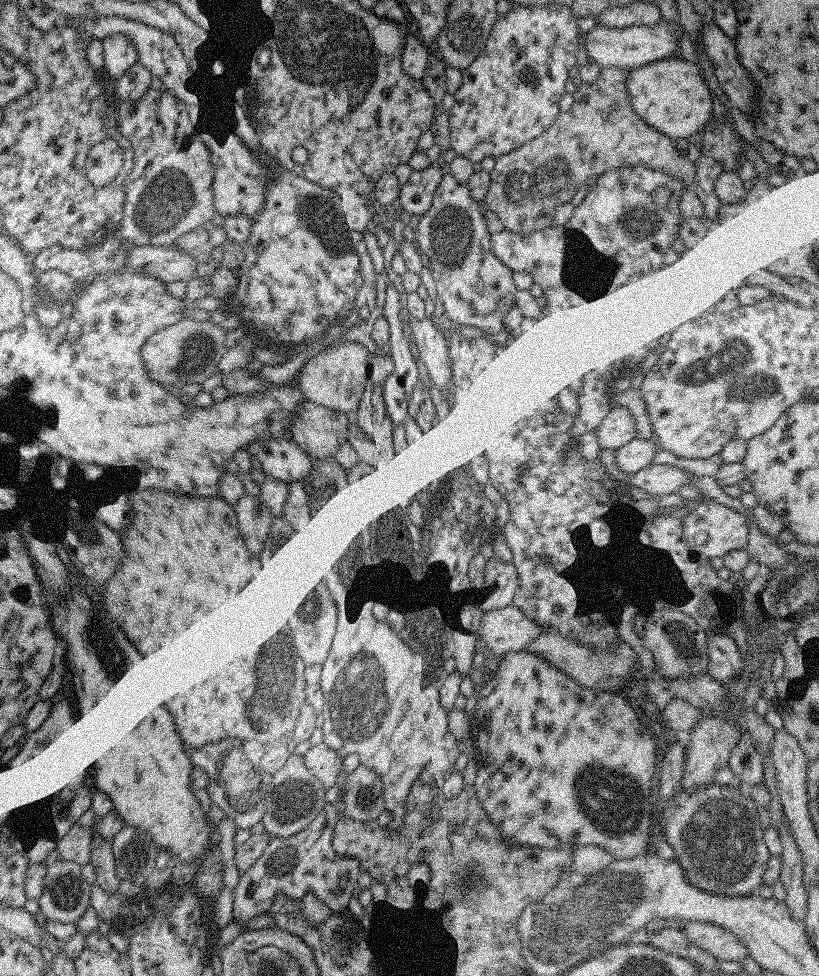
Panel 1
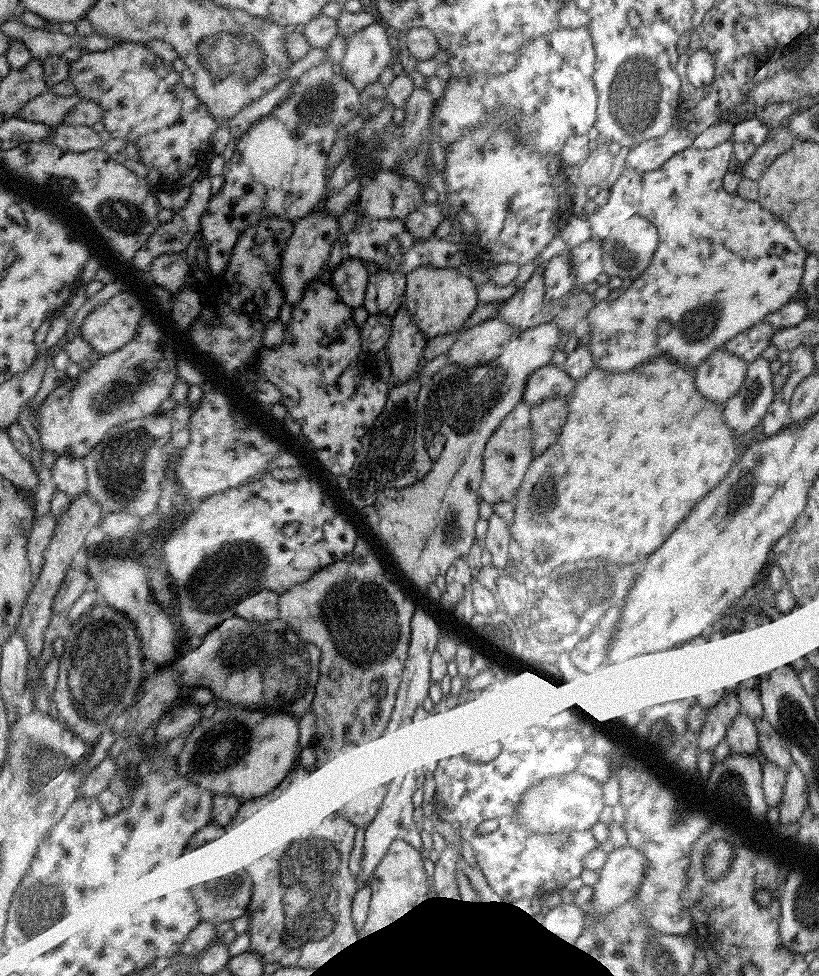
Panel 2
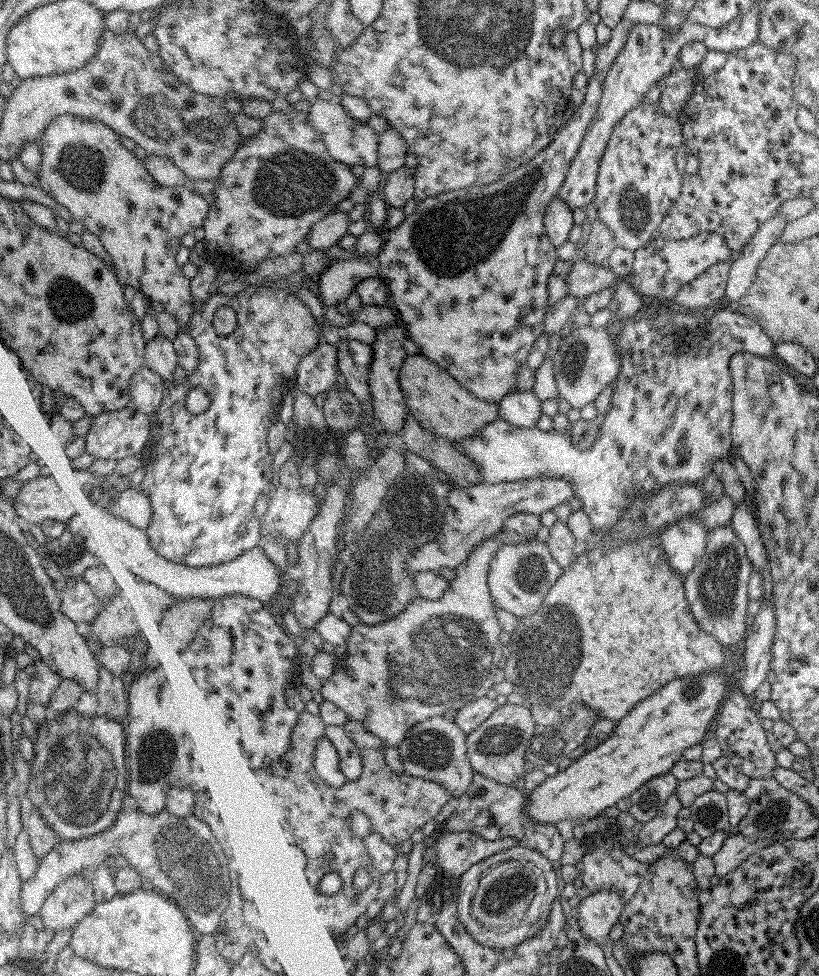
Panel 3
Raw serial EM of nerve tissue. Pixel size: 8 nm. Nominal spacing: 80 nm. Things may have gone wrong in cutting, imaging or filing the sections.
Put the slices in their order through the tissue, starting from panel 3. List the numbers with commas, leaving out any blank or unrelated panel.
3, 1, 2

